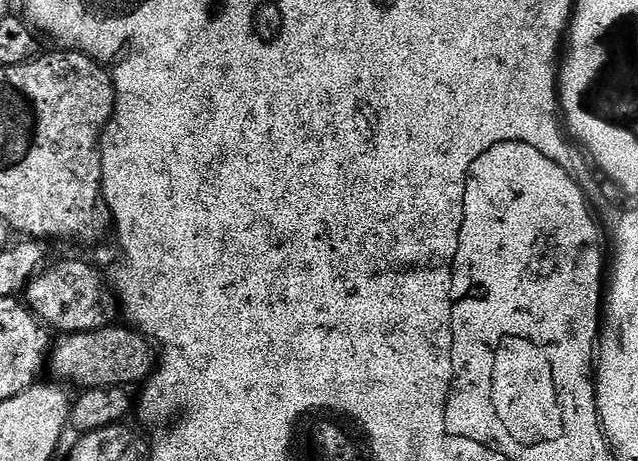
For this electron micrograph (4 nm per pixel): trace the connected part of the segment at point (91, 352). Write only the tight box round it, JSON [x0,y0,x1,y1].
[47,324,155,388]

